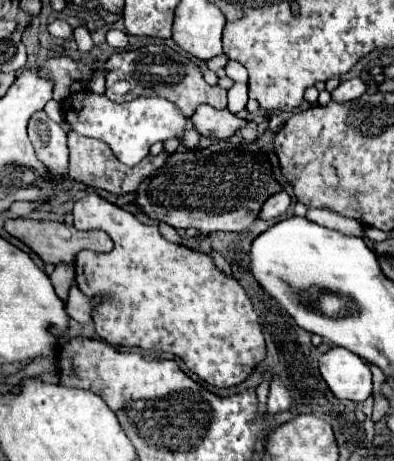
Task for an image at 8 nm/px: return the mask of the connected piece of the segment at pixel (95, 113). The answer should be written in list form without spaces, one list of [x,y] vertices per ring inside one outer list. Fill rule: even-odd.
[[[90,90],[72,92],[70,96],[62,100],[62,116],[70,124],[70,130],[76,130],[82,136],[90,136],[106,142],[110,150],[116,154],[116,158],[126,166],[136,166],[148,154],[154,142],[180,138],[186,130],[186,122],[190,120],[182,114],[182,110],[176,104],[160,96],[150,96],[150,98],[140,96],[124,104],[116,104],[106,96],[94,94]],[[70,96],[80,96],[80,108],[70,106]]]

